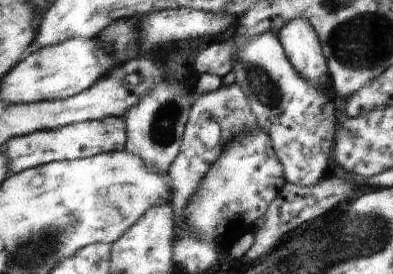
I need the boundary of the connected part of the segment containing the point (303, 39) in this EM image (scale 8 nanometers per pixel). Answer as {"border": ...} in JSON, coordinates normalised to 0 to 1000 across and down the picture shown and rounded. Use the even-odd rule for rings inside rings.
{"border":[[[743,69],[710,109],[707,142],[743,241],[768,281],[786,288],[804,325],[827,328],[837,285],[835,234],[817,197],[791,84],[774,69]]]}

